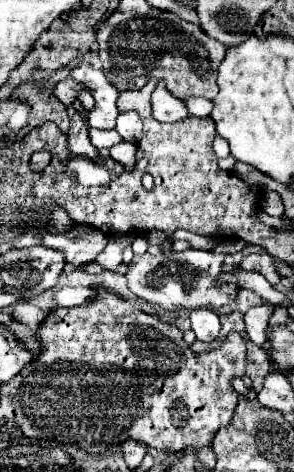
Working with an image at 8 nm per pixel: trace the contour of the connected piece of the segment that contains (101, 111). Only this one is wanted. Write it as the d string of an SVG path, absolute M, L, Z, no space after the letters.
M80 62L78 68L72 70L72 78L86 84L94 92L96 108L90 112L90 126L98 130L112 130L116 126L116 98L118 90L106 80L102 70L96 70L88 62Z

